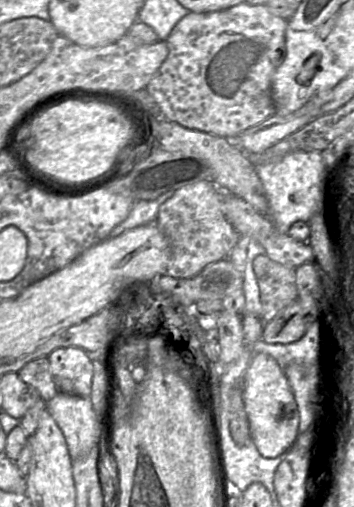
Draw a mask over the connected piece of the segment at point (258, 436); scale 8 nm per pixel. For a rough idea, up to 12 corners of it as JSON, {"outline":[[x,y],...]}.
{"outline":[[257,353],[243,400],[251,440],[264,458],[287,453],[280,409],[297,403],[283,369]]}

